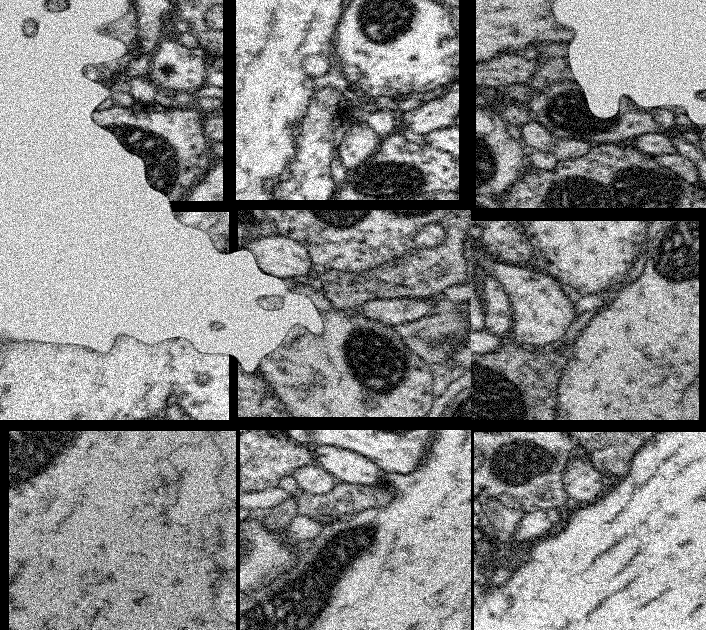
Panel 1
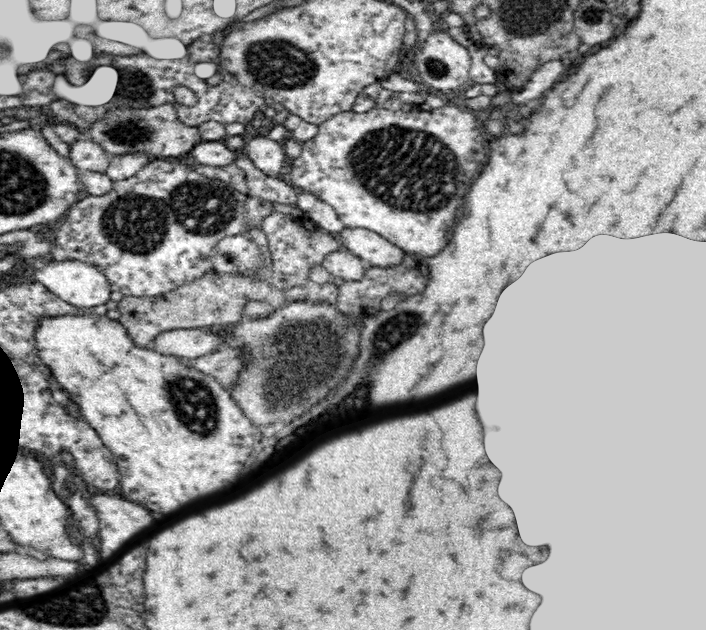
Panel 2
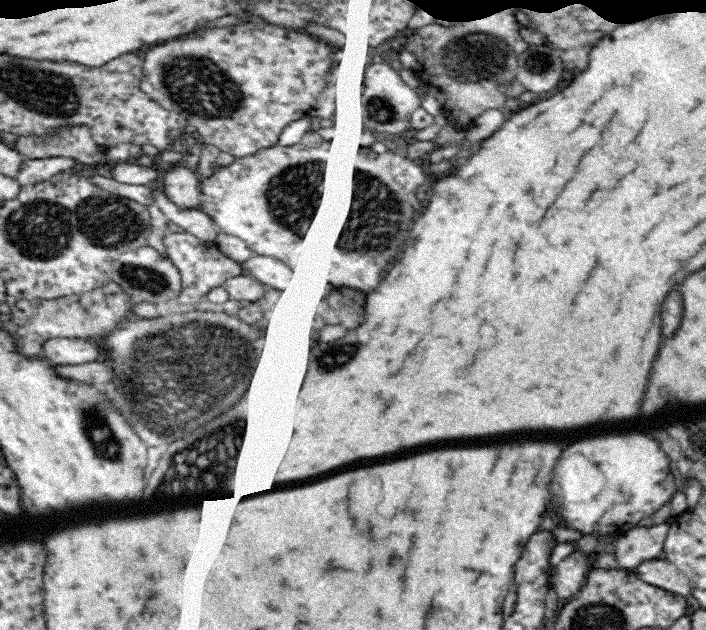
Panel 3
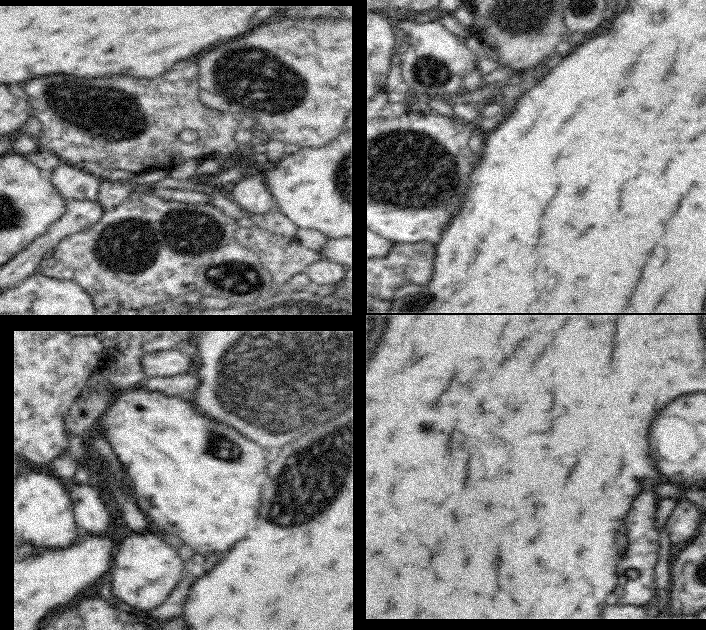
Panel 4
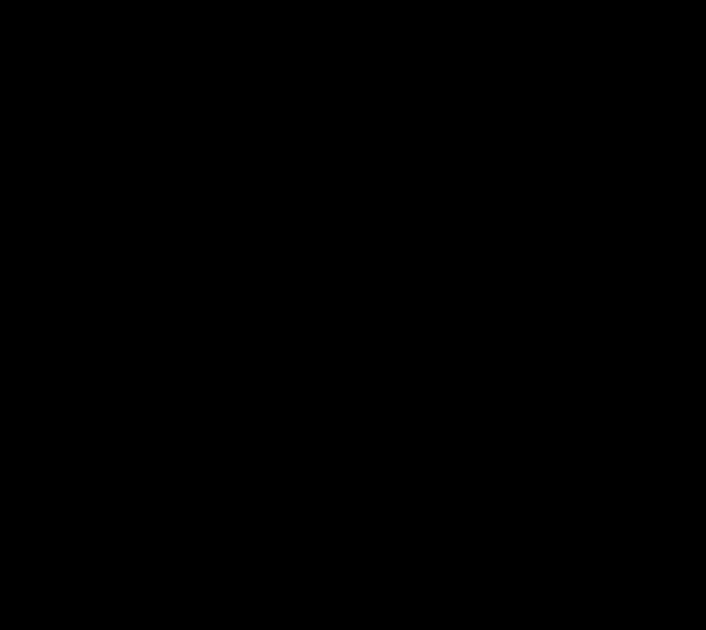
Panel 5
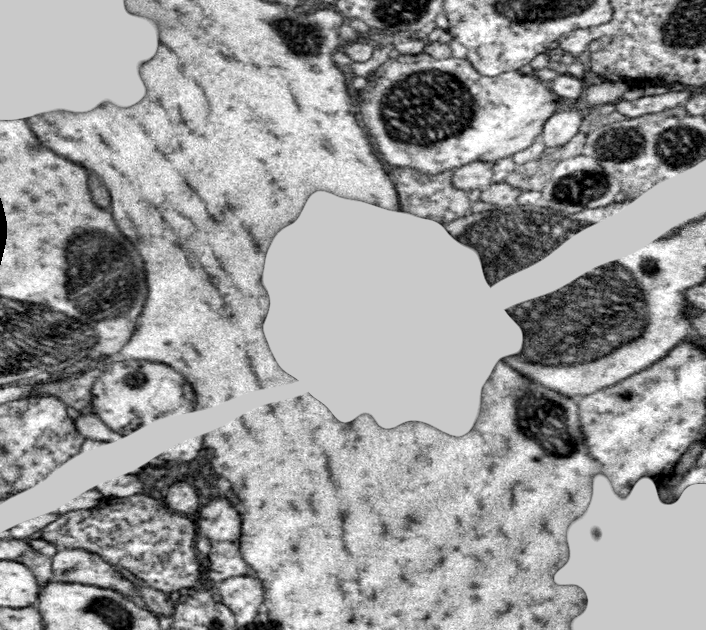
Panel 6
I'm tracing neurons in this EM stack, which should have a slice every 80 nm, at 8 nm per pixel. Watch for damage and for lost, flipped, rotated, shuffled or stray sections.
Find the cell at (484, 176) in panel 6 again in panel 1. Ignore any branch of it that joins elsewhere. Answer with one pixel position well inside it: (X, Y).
(348, 467)

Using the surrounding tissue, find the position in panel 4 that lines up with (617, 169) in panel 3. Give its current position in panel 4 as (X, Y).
(673, 104)

